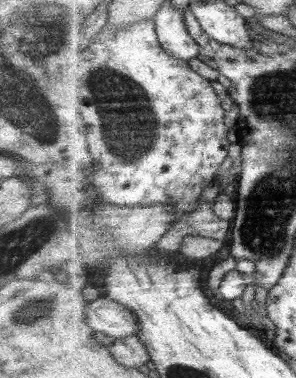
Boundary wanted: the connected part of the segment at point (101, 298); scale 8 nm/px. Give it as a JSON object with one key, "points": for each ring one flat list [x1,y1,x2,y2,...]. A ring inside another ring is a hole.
{"points":[[99,293,90,295,86,321,95,331,115,339,137,336,140,330,140,323,129,306]]}

